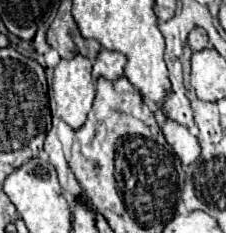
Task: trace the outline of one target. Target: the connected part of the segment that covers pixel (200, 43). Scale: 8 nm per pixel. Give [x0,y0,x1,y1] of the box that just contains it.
[187,27,209,51]

